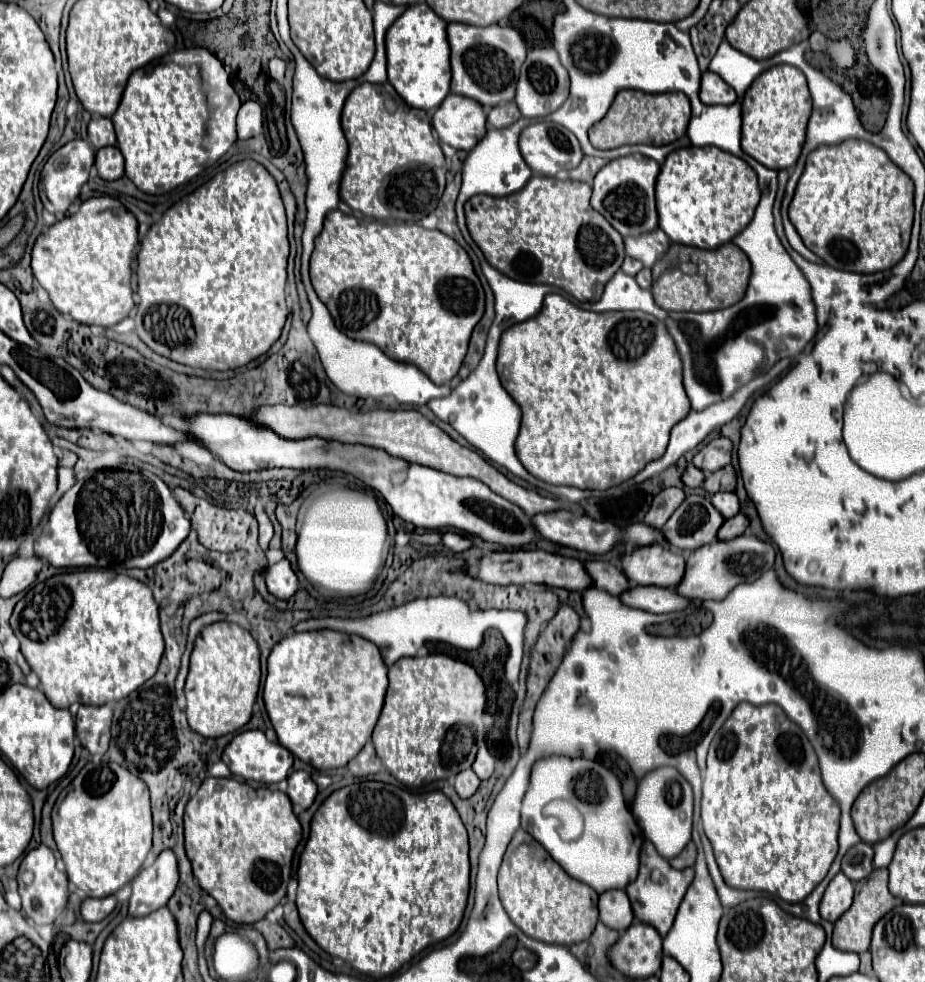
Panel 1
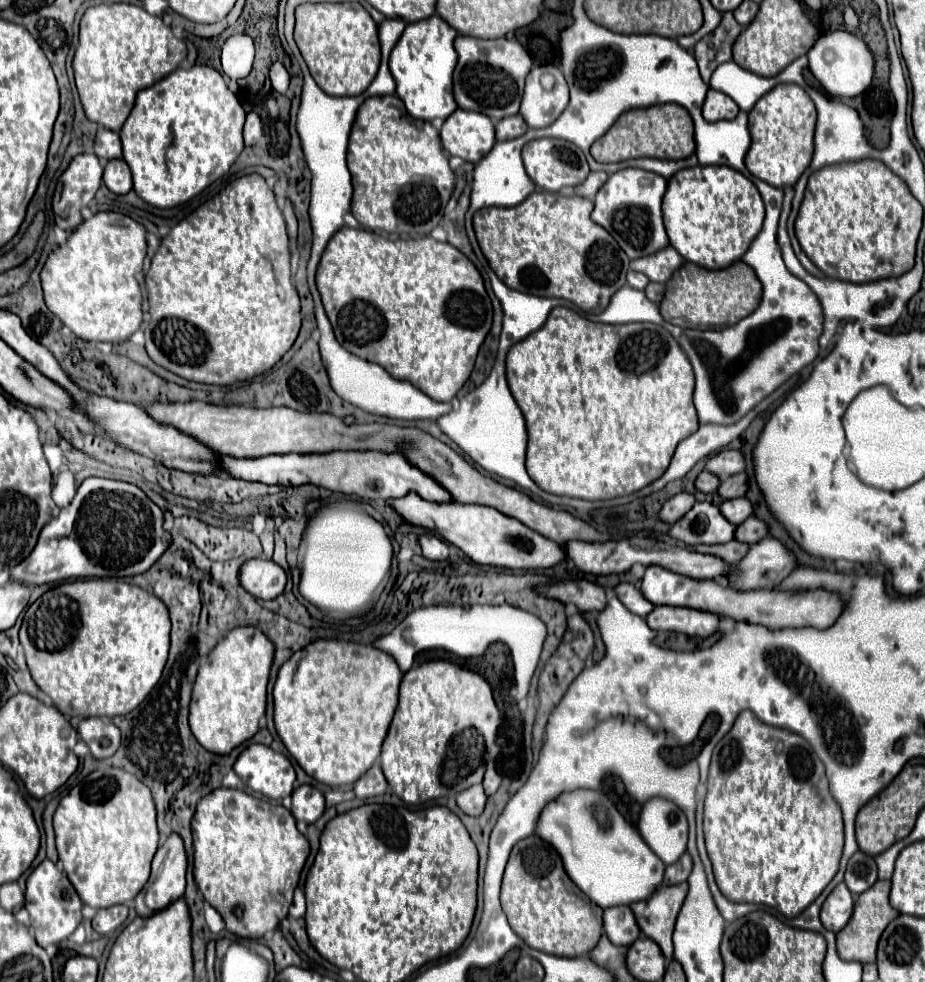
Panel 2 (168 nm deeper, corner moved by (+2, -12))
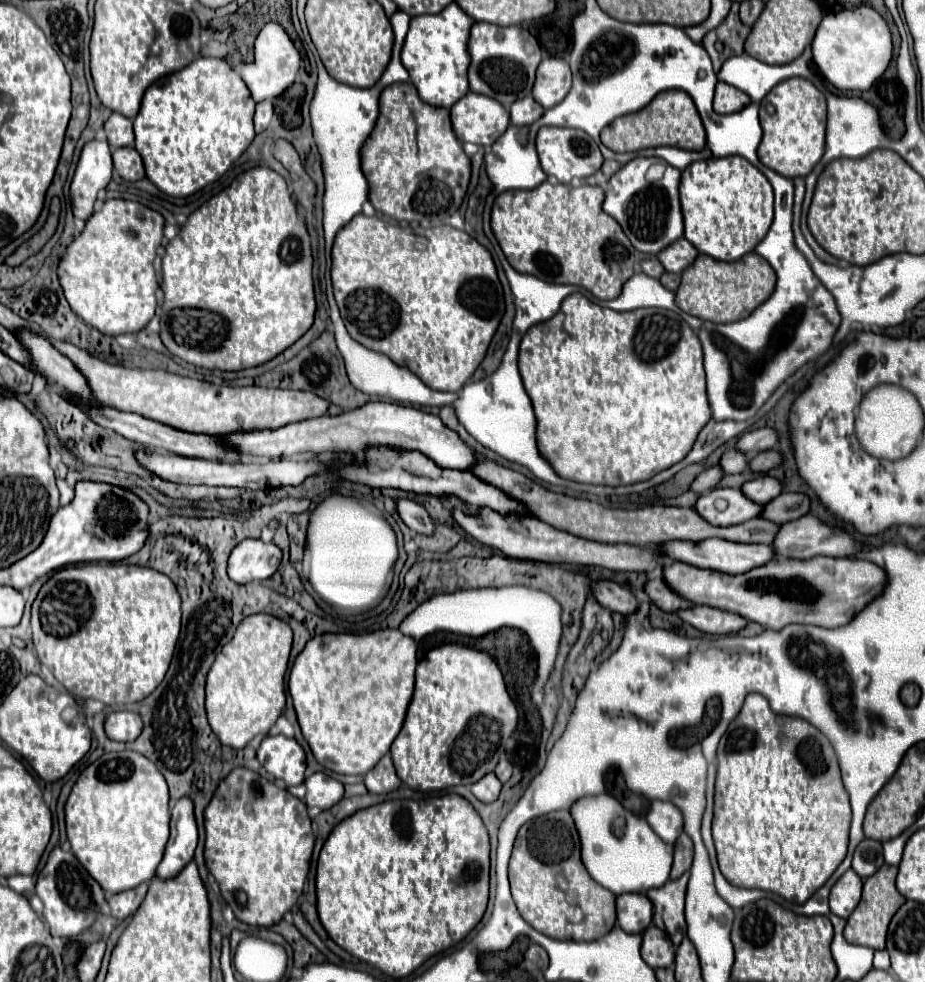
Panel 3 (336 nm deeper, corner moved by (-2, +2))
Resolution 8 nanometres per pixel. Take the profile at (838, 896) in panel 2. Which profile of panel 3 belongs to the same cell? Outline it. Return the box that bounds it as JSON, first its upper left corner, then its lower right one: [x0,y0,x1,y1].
[829,870,863,918]

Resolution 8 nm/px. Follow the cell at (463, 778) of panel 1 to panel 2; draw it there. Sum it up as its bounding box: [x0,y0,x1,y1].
[457,784,487,816]

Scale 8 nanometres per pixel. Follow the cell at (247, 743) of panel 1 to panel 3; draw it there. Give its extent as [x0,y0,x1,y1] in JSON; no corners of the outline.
[257,734,305,786]

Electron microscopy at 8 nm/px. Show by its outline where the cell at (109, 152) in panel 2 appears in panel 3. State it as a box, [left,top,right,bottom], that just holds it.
[105,114,133,148]

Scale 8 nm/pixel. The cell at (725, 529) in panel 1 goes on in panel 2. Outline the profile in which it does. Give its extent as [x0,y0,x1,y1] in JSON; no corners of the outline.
[735,516,769,544]

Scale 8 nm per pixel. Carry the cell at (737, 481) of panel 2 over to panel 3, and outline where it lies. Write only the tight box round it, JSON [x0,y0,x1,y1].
[749,450,781,472]

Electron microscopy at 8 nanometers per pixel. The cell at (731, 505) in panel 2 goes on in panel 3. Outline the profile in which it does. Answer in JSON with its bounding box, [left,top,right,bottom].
[741,476,781,504]

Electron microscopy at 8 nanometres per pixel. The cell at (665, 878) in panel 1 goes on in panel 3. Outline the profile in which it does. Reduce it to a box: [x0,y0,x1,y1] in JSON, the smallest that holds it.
[647,874,689,948]

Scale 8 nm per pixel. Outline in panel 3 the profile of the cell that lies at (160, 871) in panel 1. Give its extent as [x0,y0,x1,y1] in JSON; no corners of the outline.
[155,798,197,880]

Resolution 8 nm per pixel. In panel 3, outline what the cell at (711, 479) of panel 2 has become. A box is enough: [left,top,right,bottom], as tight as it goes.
[719,448,747,474]

